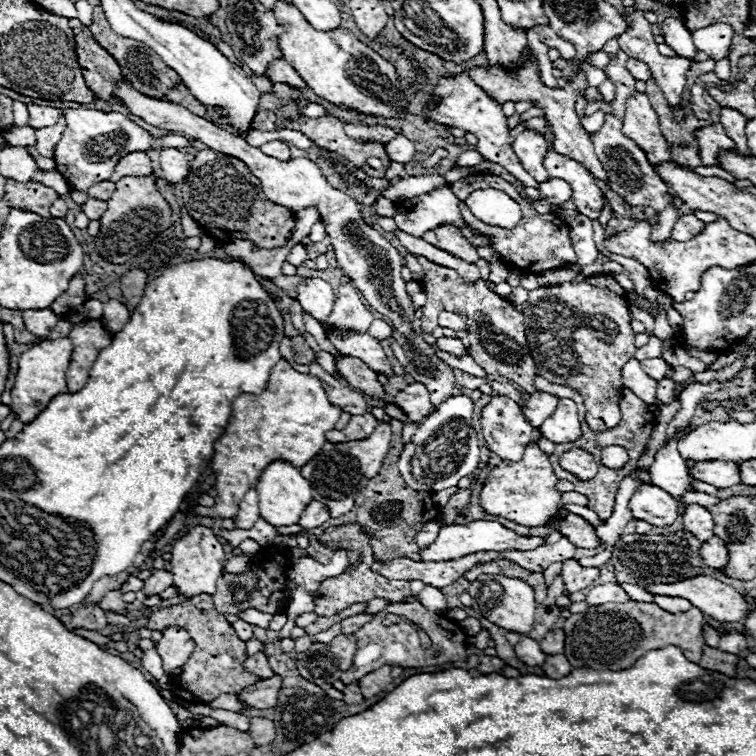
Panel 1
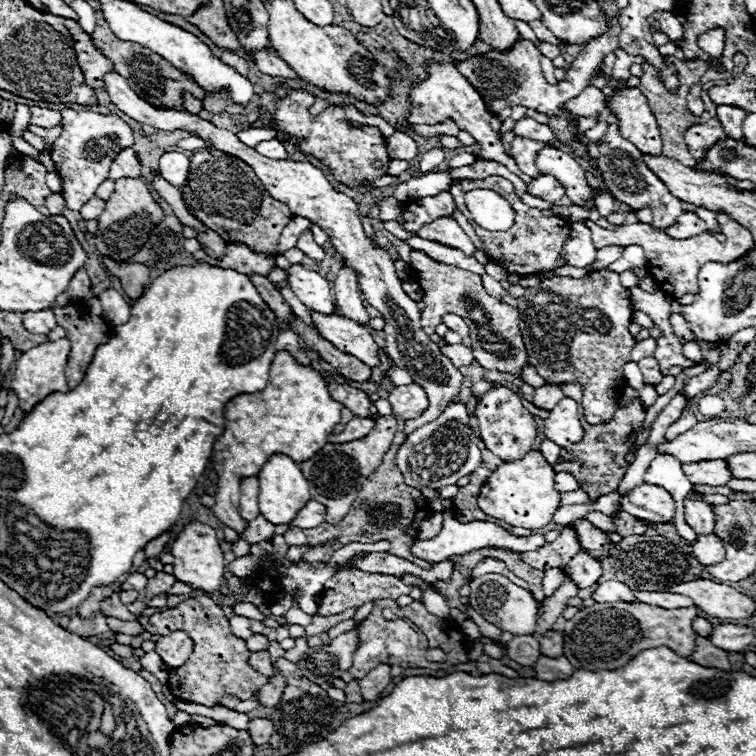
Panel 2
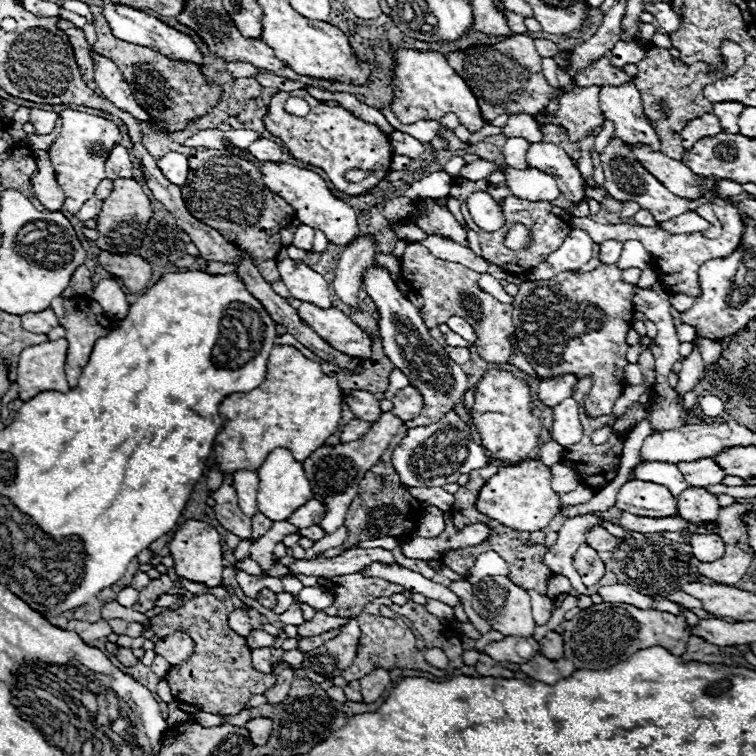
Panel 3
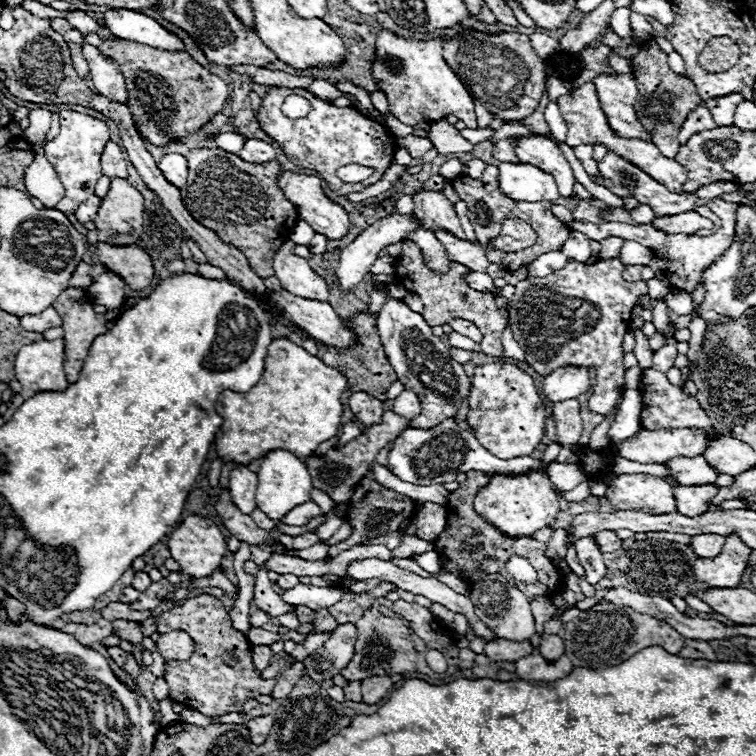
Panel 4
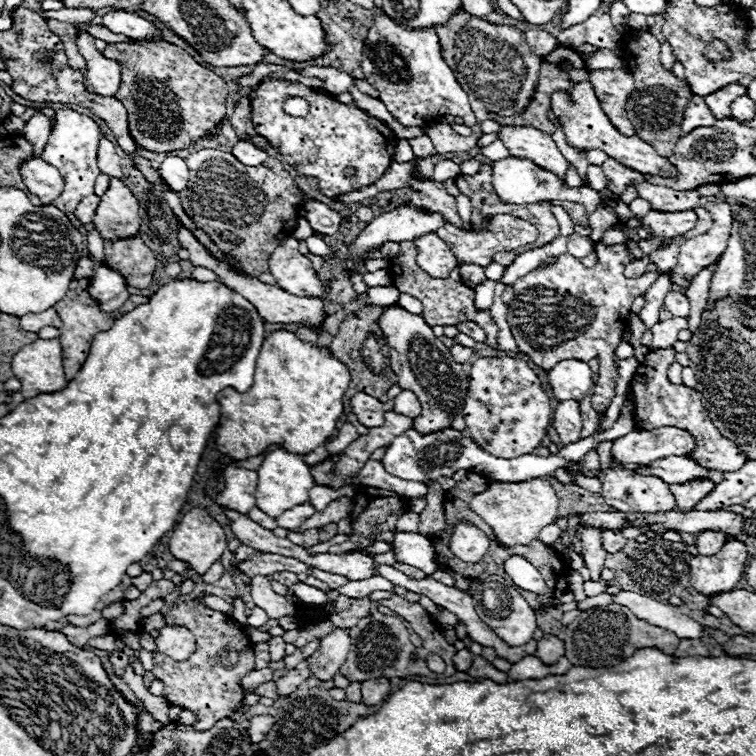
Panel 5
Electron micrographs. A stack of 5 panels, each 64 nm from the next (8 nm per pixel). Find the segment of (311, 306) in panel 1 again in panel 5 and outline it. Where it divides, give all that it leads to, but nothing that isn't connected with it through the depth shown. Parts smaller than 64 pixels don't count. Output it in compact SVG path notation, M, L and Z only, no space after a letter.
M292 236L280 242L278 250L270 256L268 266L282 290L298 296L324 296L324 286L318 280L312 262L298 252L298 240Z

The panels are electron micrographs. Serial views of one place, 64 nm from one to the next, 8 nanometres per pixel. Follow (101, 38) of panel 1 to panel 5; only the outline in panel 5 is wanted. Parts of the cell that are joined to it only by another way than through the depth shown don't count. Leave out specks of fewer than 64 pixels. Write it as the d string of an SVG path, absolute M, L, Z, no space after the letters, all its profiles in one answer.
M118 42L108 44L104 48L106 58L112 58L120 64L122 70L122 84L118 90L118 100L128 110L130 120L130 132L136 138L136 144L140 148L152 150L152 152L170 152L178 148L188 148L192 142L204 138L206 134L212 134L210 130L220 126L226 114L226 98L228 98L228 84L216 76L212 70L206 70L200 66L188 52L182 48L168 44L168 42Z

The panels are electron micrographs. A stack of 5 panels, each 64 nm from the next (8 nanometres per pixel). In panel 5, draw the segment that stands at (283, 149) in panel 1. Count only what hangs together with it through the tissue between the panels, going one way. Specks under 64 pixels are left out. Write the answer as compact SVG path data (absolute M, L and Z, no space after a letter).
M240 140L240 142L234 144L232 154L234 154L242 164L246 164L246 166L258 166L258 164L262 164L262 162L268 158L268 152L266 152L266 150L260 150L258 146L254 146L254 144L250 144L250 142L244 142L244 140Z

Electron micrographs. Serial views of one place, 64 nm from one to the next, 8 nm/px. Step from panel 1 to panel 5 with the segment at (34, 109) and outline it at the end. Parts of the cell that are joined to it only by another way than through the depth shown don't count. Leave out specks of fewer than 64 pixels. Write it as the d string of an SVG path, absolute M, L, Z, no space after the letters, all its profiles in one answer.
M36 110L36 114L26 122L26 126L22 130L22 136L34 146L36 154L42 154L42 150L46 146L46 140L50 136L50 130L52 130L50 118L44 116L40 110Z

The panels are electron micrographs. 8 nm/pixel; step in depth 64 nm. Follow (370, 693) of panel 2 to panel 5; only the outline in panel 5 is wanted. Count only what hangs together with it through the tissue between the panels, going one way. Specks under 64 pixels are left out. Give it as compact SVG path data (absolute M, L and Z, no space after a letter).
M376 678L376 680L362 682L362 702L366 706L380 704L388 694L390 694L390 680L388 678Z

